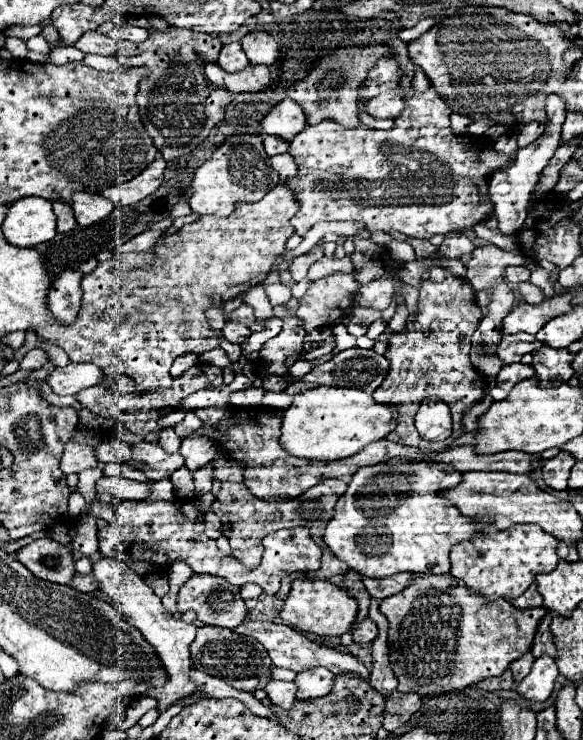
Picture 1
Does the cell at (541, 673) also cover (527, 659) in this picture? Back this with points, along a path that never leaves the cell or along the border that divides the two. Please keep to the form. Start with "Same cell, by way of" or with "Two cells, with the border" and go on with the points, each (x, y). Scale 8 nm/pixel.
Two cells, with the border (514, 684), (520, 683), (531, 672), (533, 663), (536, 660)

